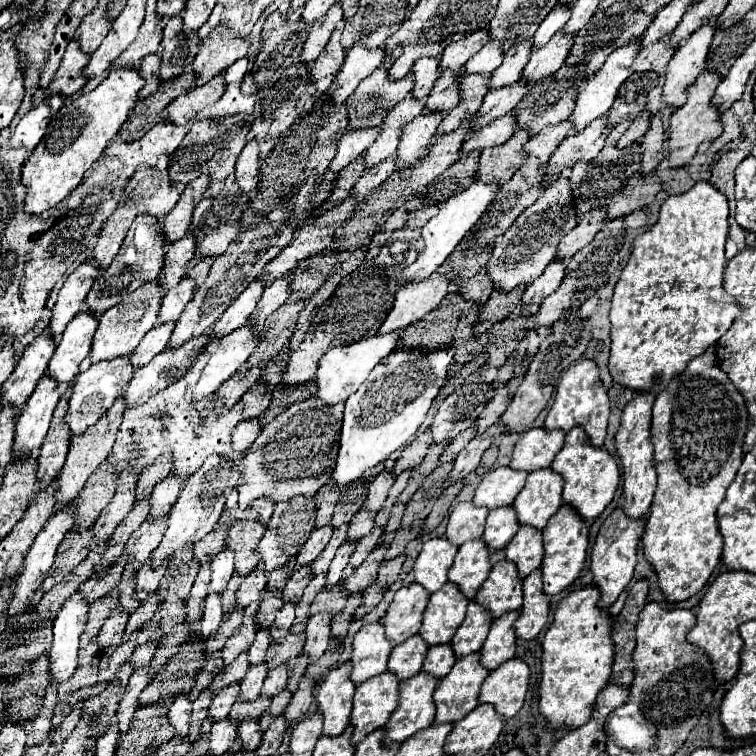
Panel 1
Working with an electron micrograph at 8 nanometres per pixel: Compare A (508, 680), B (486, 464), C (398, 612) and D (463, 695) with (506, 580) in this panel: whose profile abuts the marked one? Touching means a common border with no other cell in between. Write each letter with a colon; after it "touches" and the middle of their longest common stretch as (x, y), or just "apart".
A: apart
B: apart
C: apart
D: apart

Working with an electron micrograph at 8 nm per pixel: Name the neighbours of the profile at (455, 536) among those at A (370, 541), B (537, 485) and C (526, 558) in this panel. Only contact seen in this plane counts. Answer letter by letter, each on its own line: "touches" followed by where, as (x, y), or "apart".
A: apart
B: apart
C: apart

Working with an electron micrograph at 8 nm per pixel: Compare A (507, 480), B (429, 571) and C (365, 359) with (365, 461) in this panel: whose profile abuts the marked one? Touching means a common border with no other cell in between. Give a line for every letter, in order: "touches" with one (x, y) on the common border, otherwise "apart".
A: apart
B: apart
C: touches (370, 372)

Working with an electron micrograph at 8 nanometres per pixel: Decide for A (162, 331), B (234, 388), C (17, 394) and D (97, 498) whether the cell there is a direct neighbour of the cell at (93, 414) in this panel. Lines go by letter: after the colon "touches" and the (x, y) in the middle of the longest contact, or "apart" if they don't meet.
A: touches (131, 361)
B: apart
C: apart
D: apart

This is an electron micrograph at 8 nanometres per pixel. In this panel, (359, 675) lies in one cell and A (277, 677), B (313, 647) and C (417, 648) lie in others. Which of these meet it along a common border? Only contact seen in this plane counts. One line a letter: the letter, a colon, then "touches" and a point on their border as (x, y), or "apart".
A: apart
B: apart
C: touches (388, 658)

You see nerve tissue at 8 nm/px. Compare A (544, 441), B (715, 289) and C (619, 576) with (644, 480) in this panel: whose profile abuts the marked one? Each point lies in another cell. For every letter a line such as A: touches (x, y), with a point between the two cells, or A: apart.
A: apart
B: touches (647, 392)
C: touches (628, 516)

